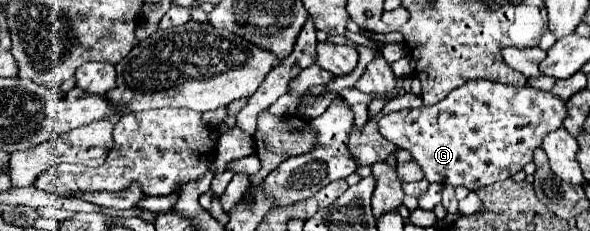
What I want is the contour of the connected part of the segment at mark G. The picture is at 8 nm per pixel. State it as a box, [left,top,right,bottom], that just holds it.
[378,80,564,190]

